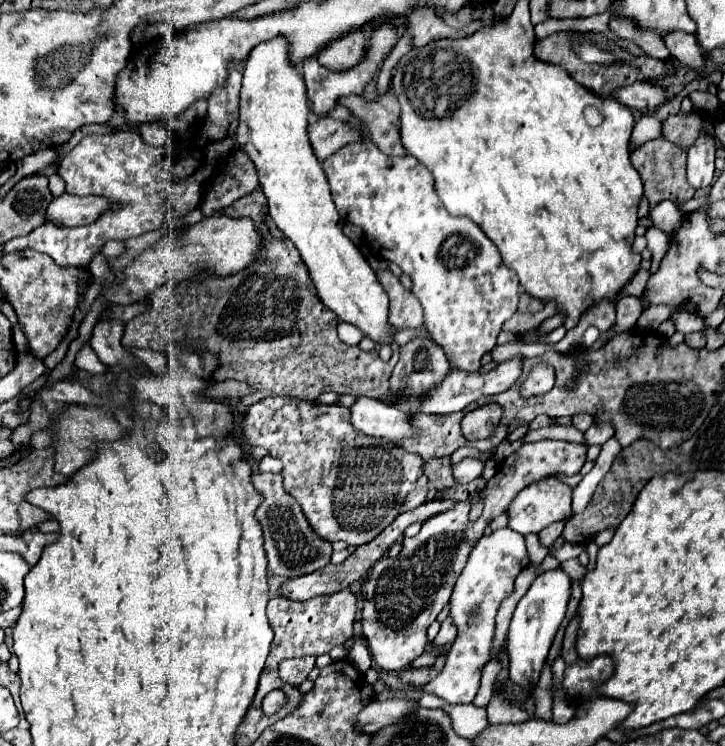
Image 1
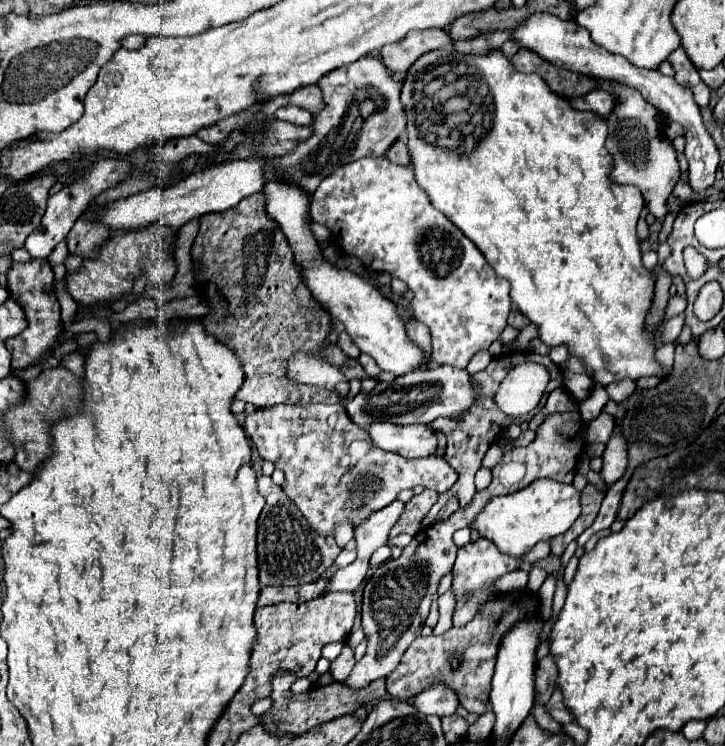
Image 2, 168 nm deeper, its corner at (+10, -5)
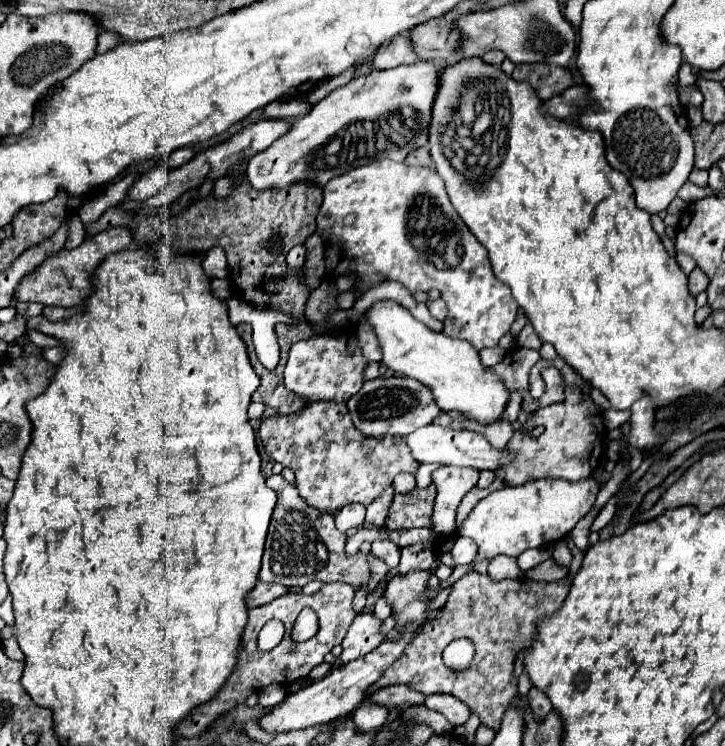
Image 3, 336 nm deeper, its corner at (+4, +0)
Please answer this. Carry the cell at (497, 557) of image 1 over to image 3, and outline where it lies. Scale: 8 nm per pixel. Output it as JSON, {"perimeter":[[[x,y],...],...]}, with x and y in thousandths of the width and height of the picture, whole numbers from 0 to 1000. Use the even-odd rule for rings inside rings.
{"perimeter":[[[590,932],[588,948],[610,956],[626,975],[640,972],[648,961],[648,950],[623,932]]]}

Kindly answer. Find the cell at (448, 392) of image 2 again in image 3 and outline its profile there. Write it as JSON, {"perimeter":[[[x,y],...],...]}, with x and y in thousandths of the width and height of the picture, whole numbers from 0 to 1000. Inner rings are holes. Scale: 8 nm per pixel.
{"perimeter":[[[532,505],[532,508],[513,508],[499,516],[499,521],[480,535],[477,540],[488,572],[502,580],[505,586],[527,586],[532,580],[538,583],[563,583],[590,567],[599,564],[601,556],[607,556],[607,548],[601,548],[601,540],[596,538],[596,527],[590,519],[579,516],[574,508],[563,505]]]}

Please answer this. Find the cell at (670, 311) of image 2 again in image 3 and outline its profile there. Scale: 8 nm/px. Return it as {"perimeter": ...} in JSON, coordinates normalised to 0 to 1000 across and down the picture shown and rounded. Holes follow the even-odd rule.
{"perimeter":[[[957,361],[954,366],[952,366],[952,390],[954,393],[966,393],[966,390],[971,390],[977,385],[977,369],[968,363],[968,361]]]}

